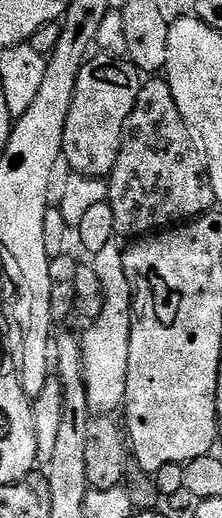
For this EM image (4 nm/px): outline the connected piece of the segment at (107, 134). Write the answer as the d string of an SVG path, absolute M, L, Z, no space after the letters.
M99 53L99 58L91 57L80 68L80 76L76 80L76 92L72 96L72 108L68 108L68 124L64 124L64 140L62 141L62 158L75 175L83 178L105 179L116 164L116 156L120 152L124 124L138 103L138 97L144 85L144 78L137 67L122 56L111 56Z

